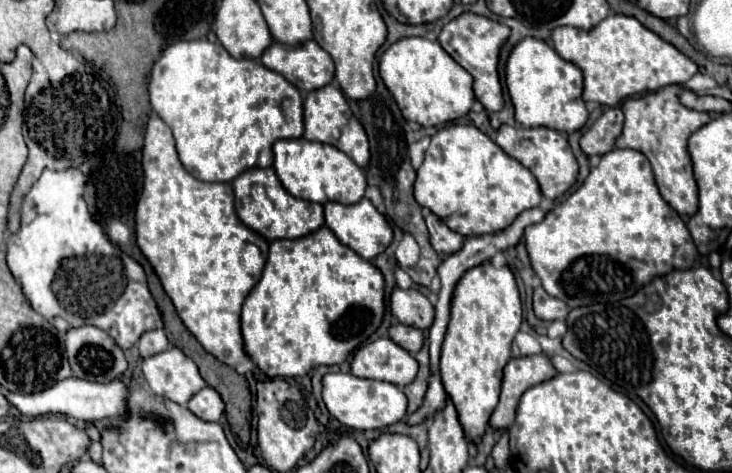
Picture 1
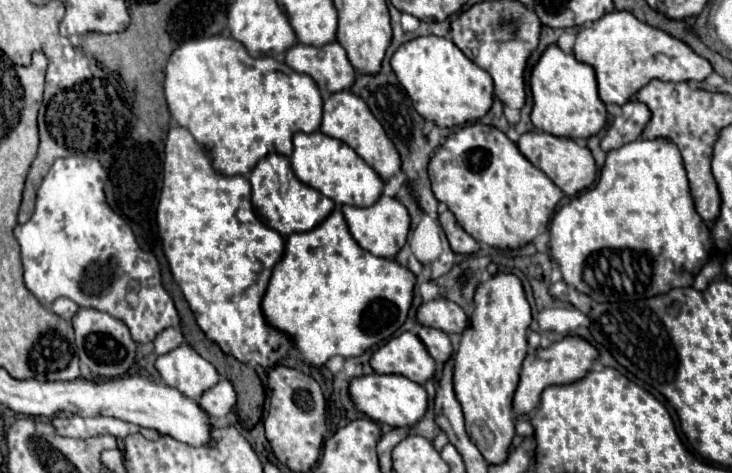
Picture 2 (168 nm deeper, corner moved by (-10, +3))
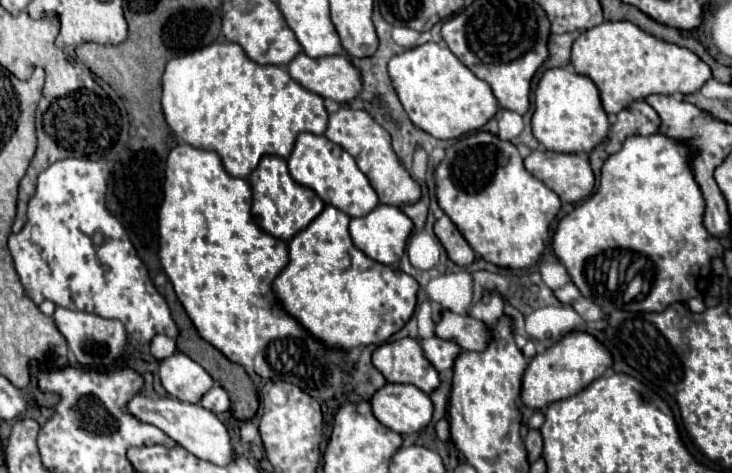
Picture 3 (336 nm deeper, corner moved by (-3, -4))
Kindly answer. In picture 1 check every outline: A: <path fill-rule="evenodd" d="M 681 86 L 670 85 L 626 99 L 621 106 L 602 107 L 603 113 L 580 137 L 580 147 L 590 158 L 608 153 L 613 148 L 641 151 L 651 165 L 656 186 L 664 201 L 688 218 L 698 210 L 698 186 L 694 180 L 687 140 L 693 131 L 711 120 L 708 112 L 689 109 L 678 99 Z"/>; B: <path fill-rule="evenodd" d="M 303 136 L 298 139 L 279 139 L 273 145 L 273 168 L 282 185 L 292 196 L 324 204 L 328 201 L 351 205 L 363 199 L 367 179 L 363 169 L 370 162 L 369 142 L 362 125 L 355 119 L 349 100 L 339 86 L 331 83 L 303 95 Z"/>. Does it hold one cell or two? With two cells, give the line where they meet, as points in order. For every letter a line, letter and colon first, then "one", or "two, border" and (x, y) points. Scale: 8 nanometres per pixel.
A: two, border (621, 106), (620, 110), (624, 117), (621, 131), (614, 140), (615, 147)
B: two, border (303, 136), (308, 140), (332, 144), (345, 152), (362, 169)

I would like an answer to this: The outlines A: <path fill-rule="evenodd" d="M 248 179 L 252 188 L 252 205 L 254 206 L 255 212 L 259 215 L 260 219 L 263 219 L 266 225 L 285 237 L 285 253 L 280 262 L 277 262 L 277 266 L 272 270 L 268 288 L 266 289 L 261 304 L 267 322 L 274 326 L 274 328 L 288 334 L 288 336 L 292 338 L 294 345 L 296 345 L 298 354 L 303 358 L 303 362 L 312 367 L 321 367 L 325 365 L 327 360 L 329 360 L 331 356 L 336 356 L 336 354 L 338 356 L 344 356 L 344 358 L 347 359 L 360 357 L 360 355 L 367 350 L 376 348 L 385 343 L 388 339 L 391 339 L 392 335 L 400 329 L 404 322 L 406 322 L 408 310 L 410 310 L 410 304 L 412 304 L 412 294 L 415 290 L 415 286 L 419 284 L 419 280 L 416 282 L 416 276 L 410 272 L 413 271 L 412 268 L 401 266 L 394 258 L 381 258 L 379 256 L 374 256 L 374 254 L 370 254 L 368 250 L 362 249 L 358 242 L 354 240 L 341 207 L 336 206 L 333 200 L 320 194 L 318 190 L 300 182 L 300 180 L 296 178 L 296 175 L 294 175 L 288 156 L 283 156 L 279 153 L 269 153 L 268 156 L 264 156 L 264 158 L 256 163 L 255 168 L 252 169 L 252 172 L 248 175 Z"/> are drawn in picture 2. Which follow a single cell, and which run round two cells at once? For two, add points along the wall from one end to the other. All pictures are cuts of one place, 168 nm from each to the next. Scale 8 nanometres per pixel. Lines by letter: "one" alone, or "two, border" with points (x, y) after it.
A: two, border (335, 205), (312, 229), (290, 233), (285, 237)

